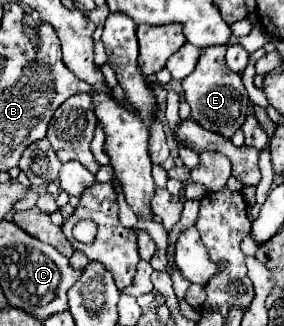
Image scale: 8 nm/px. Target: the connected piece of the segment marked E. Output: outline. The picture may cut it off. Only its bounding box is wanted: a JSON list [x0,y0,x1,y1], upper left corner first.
[183,45,251,137]

